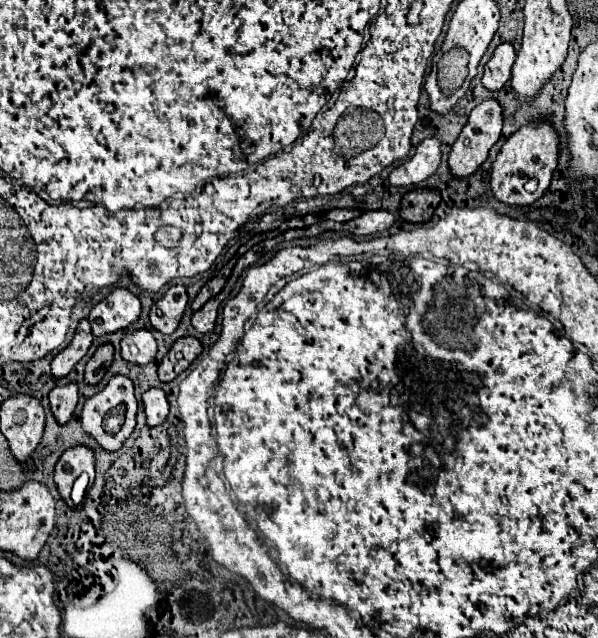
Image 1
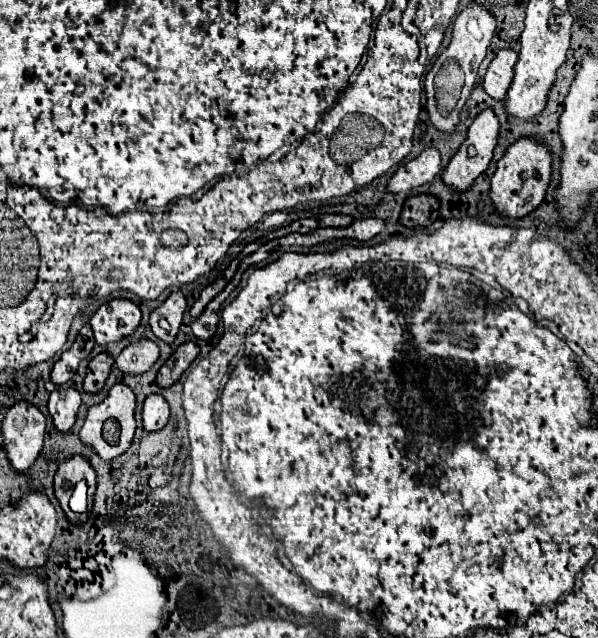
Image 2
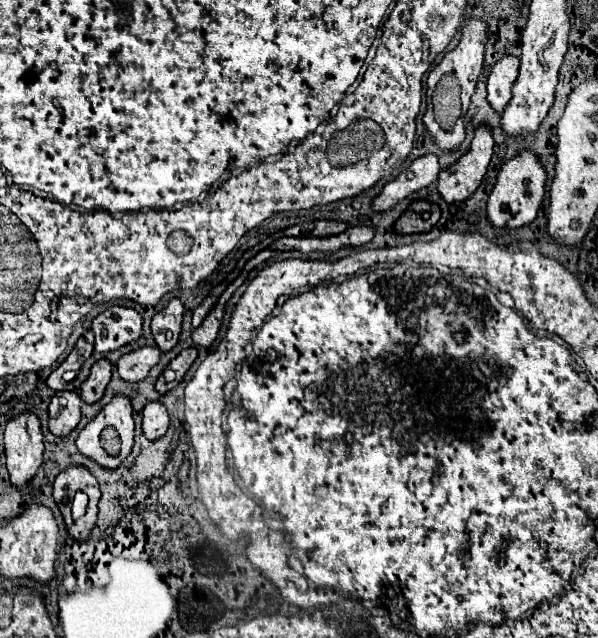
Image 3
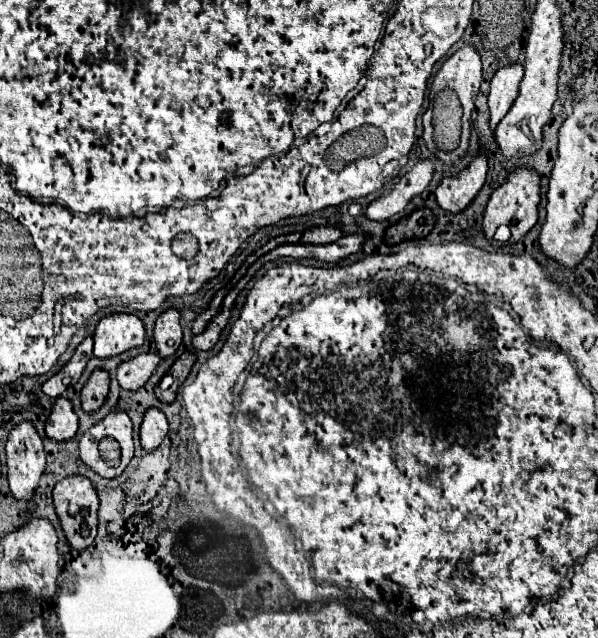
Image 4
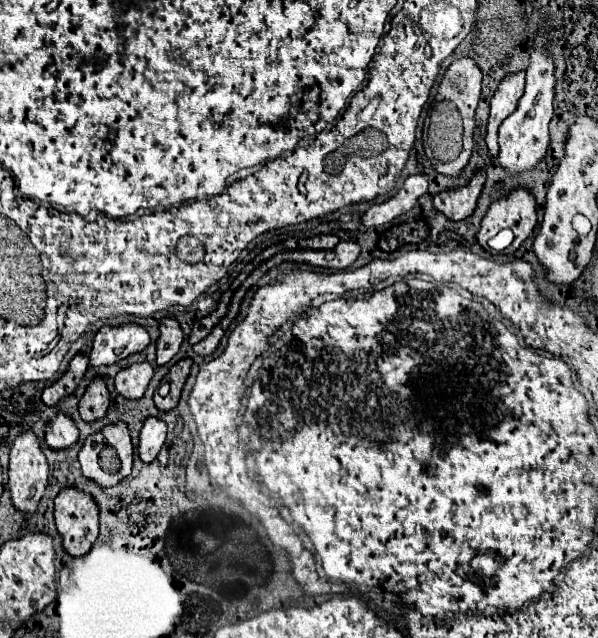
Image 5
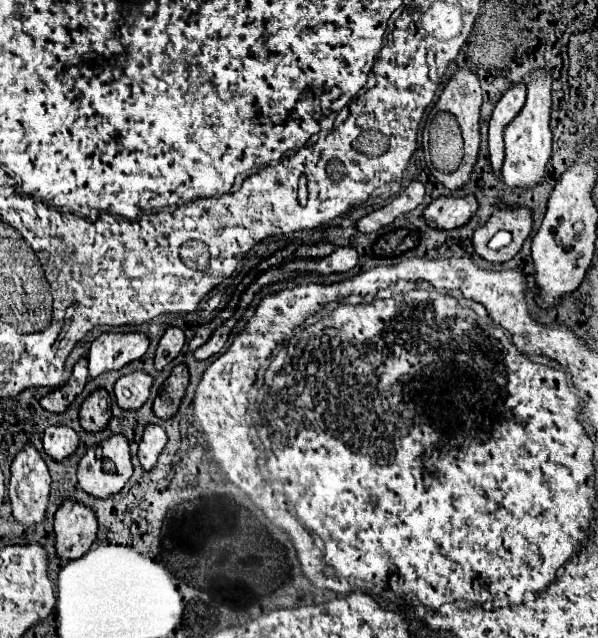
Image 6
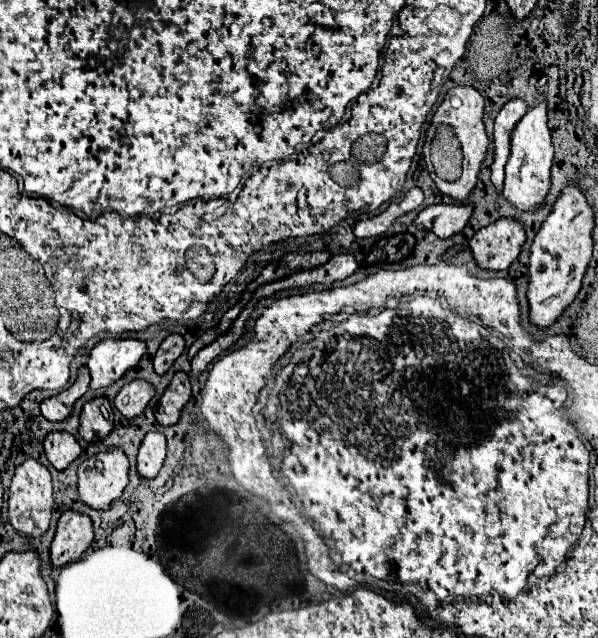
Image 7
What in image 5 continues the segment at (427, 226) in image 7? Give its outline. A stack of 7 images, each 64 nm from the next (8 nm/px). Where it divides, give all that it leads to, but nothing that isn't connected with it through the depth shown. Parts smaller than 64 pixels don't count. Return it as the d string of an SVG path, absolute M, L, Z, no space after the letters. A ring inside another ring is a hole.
M478 170L468 186L436 194L434 196L434 210L442 212L452 222L468 218L476 210L476 202L478 202L482 184L484 184L484 172Z

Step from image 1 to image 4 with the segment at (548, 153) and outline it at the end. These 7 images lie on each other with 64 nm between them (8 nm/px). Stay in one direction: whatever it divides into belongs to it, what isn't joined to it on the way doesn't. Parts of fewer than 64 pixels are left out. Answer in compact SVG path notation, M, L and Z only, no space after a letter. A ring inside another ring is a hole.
M518 168L516 172L512 172L508 176L508 184L502 184L490 198L486 212L484 212L484 220L482 220L482 230L484 230L484 238L492 238L496 228L500 224L510 226L512 230L512 240L510 246L520 242L536 224L538 220L538 202L540 202L540 176L534 170L522 170Z

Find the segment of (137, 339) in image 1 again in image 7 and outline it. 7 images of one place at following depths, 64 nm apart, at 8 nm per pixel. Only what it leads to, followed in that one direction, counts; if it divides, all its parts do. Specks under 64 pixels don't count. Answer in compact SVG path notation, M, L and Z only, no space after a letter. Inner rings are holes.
M132 380L120 390L120 394L114 400L114 406L124 418L132 420L146 410L152 396L154 396L152 384L148 384L146 380Z

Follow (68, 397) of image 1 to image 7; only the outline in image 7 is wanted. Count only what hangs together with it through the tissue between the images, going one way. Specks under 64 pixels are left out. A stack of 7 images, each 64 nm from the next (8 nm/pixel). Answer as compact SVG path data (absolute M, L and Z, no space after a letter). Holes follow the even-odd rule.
M52 432L44 440L44 452L46 452L48 462L56 470L66 470L82 454L82 448L74 440L72 434L68 434L68 432Z

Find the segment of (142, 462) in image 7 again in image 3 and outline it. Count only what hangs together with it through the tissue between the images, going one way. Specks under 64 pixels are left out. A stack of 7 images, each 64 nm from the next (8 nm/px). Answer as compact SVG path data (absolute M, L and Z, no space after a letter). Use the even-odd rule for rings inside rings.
M150 402L144 408L144 418L142 418L142 434L154 442L162 438L168 430L168 412L162 402Z

